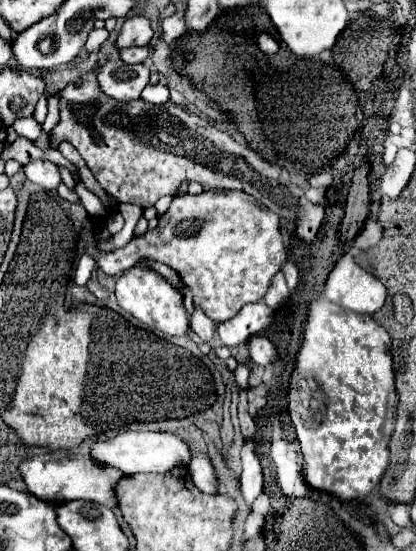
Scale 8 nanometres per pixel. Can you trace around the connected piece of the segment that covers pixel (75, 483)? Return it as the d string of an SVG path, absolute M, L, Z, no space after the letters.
M43 453L37 455L25 463L21 463L21 475L25 479L25 485L29 493L33 493L39 499L51 501L51 503L65 503L65 501L95 501L101 503L109 509L117 507L117 497L115 497L115 485L119 479L125 475L119 469L111 465L103 465L91 457L87 459L69 459L63 455L53 455L53 453Z

